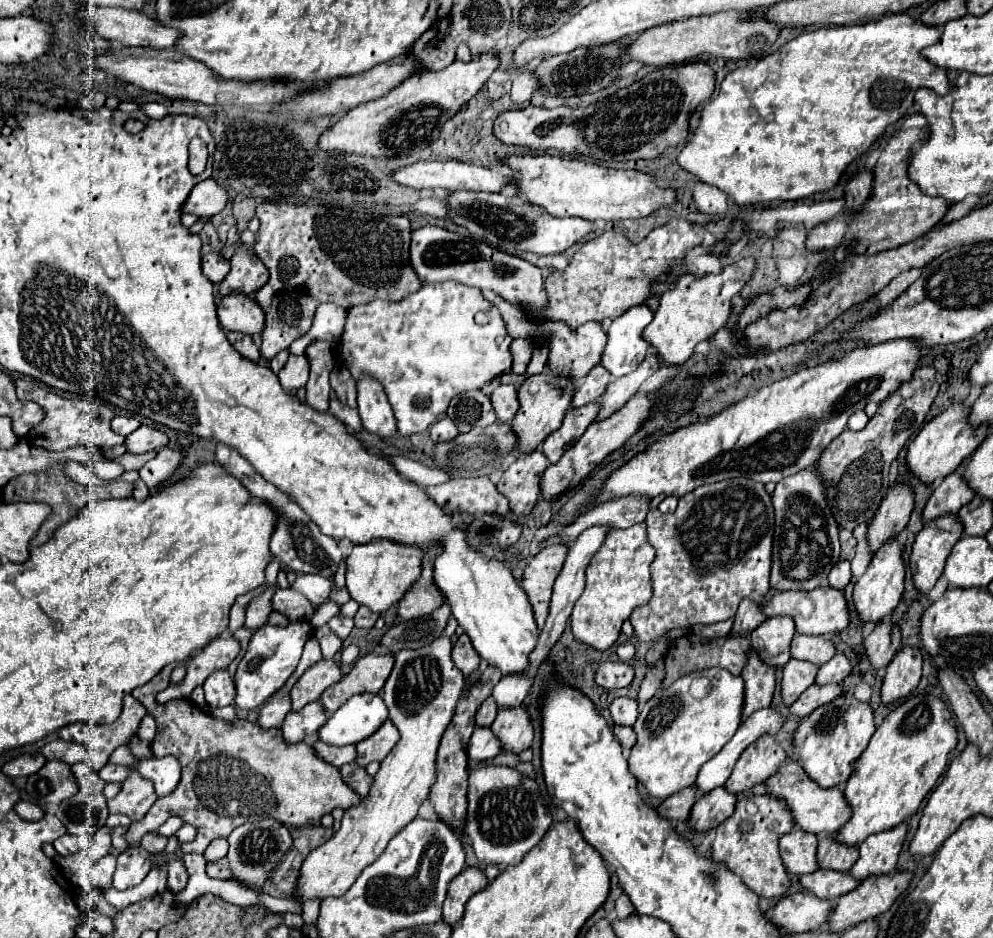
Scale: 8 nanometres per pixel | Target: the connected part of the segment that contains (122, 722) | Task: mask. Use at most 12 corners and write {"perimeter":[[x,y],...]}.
{"perimeter":[[127,694],[115,722],[69,724],[59,738],[83,744],[93,768],[137,732],[145,706]]}

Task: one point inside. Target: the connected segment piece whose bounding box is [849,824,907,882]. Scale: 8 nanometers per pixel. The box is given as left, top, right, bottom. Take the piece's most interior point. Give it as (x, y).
(879, 852)

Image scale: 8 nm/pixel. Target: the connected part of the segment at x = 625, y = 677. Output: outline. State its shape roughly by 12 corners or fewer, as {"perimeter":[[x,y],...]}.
{"perimeter":[[603,662],[595,682],[603,688],[625,688],[633,680],[627,662]]}

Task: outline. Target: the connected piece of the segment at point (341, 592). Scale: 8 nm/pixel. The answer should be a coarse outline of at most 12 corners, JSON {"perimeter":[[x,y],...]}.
{"perimeter":[[331,578],[331,596],[329,600],[343,606],[351,600],[345,588],[335,586],[335,578]]}

